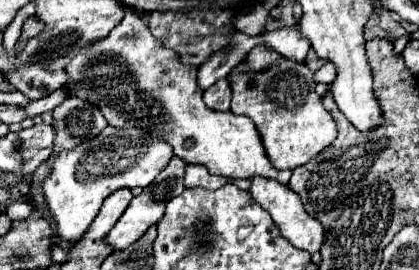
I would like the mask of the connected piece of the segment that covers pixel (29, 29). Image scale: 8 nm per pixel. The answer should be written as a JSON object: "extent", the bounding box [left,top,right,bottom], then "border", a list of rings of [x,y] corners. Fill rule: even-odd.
{"extent":[17,16,43,52],"border":[[[29,16],[29,18],[25,20],[25,24],[23,24],[21,38],[17,40],[17,52],[21,52],[21,50],[25,48],[25,44],[27,44],[33,36],[37,36],[41,30],[43,30],[43,22],[41,22],[37,16]]]}

